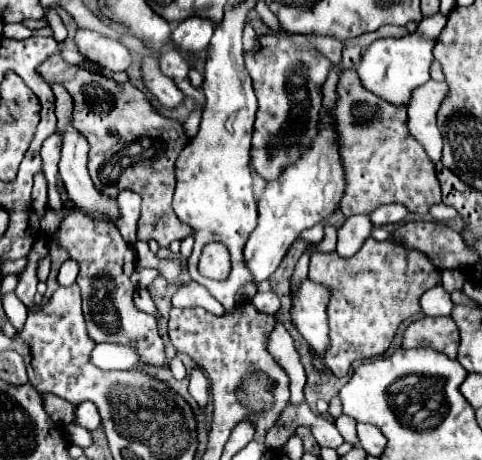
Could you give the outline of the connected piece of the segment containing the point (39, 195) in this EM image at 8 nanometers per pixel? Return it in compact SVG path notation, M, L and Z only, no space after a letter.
M42 172L38 176L34 176L34 190L32 190L32 208L34 212L42 218L46 212L46 204L48 204L48 192L46 192L46 178L42 176Z

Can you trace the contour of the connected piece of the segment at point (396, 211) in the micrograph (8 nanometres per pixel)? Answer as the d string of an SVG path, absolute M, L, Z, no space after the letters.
M392 203L377 208L370 214L370 219L374 226L379 227L387 224L399 223L408 215L408 213L408 210L403 205Z

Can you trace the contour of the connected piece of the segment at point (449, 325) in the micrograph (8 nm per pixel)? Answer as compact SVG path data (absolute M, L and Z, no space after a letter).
M424 316L412 322L404 332L404 348L434 348L450 358L458 356L460 330L446 316Z

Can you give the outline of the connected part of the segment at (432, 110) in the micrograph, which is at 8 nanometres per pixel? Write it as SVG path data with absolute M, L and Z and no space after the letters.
M428 80L412 92L412 102L408 106L408 128L434 162L442 156L442 134L436 126L436 114L446 96L446 82Z

